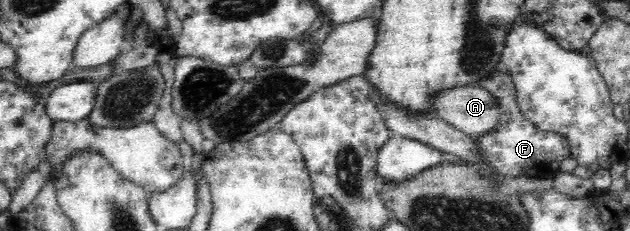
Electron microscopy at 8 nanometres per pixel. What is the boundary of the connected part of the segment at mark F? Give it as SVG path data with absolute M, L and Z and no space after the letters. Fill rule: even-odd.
M496 71L490 79L486 80L483 86L499 96L504 108L504 120L498 127L498 132L492 134L492 136L484 136L483 139L478 139L480 145L484 146L483 152L487 152L491 156L493 164L500 166L502 175L553 178L558 173L559 164L562 160L569 158L569 147L566 140L554 132L539 130L536 124L528 121L521 114L521 110L517 106L516 87L510 75Z

